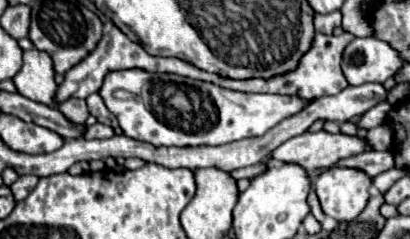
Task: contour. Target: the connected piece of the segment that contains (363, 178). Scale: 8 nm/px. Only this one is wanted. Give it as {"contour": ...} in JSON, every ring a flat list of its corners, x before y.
{"contour":[[330,168,316,178,314,190,326,216,350,222,364,210,370,184,372,178,360,170]]}

